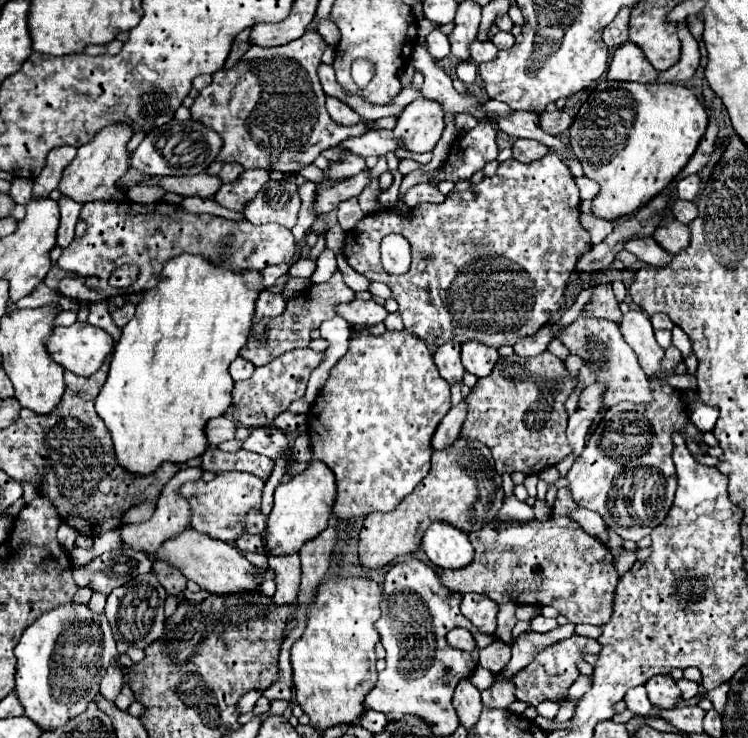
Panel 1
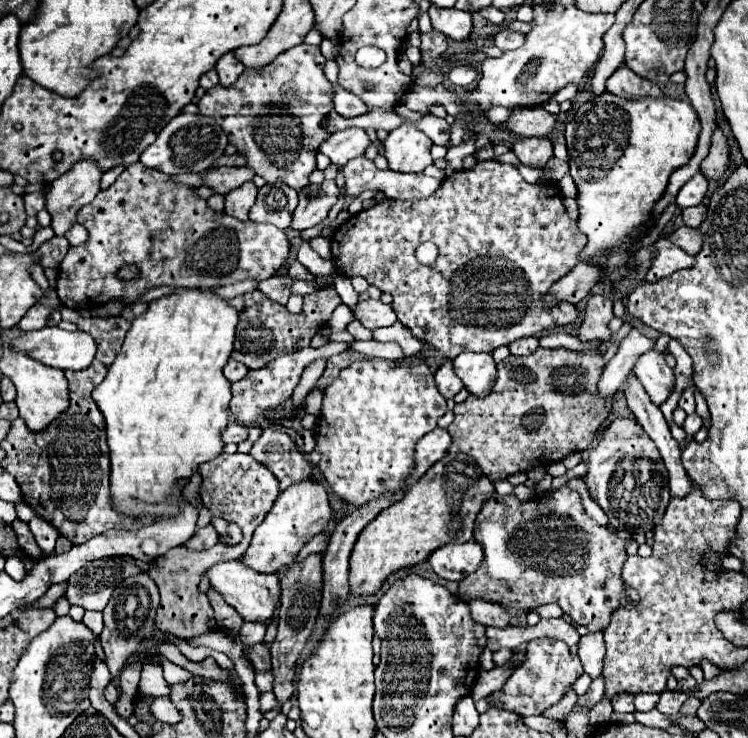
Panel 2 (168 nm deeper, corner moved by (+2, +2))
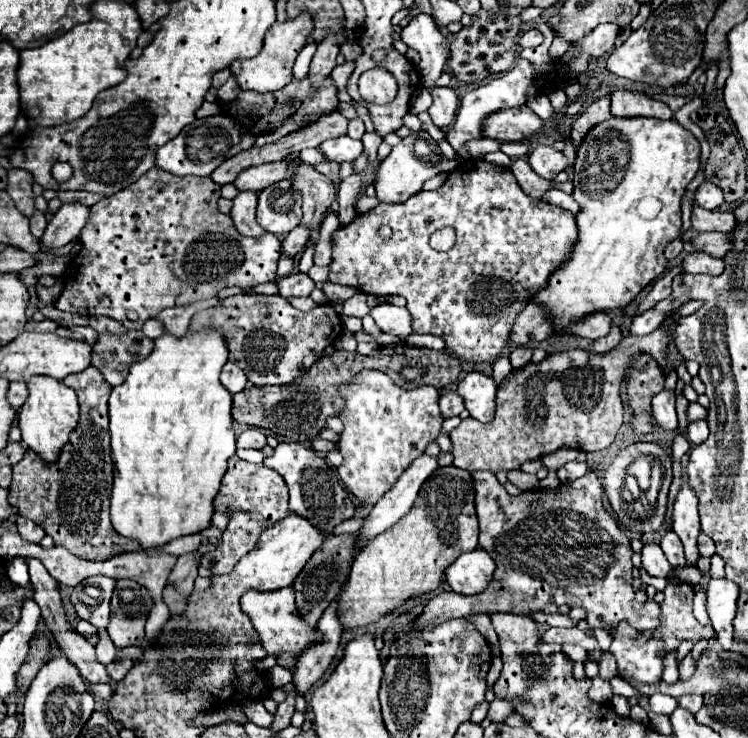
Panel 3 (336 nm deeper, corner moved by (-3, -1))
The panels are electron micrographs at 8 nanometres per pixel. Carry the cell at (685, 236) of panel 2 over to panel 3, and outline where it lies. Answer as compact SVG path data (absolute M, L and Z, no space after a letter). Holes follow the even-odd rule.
M701 232L693 240L693 246L695 250L707 252L713 258L723 258L723 254L731 250L731 238L729 234L723 234L723 232Z

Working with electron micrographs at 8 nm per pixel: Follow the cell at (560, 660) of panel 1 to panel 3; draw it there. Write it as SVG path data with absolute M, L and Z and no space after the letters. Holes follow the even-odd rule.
M495 698L489 706L489 712L487 716L491 718L491 722L501 722L503 718L507 718L509 714L513 712L513 704L507 702L507 700L501 700L501 698Z

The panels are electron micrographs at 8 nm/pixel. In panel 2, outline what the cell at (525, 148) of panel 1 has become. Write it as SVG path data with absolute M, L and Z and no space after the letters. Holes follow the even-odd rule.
M538 137L518 139L512 145L512 151L516 153L516 157L520 159L522 165L544 169L552 157L552 141L546 137L542 137L542 139L538 139Z

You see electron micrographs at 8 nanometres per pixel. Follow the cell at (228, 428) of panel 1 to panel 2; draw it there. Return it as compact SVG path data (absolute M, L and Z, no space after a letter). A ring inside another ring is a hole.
M228 423L228 427L222 431L222 441L224 443L240 443L246 439L246 435L248 435L248 431L244 425Z

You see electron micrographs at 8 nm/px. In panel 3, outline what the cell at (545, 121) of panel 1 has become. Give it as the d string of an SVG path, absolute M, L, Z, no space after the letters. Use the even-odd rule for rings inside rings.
M519 106L515 110L499 110L499 114L491 114L491 118L483 122L483 138L519 142L529 134L539 132L541 126L543 120L527 106Z

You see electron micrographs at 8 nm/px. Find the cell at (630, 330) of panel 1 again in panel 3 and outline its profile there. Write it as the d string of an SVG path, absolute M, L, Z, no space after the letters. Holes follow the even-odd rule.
M663 390L653 398L653 418L655 422L669 432L677 430L677 414L675 414L675 392Z

